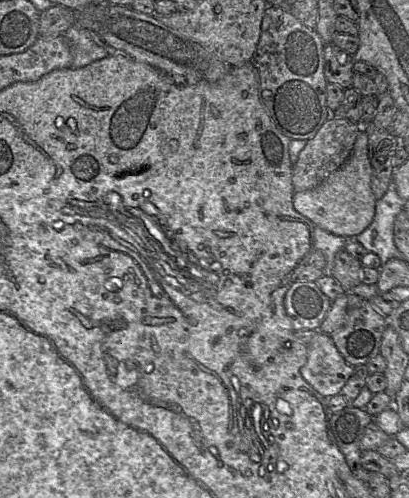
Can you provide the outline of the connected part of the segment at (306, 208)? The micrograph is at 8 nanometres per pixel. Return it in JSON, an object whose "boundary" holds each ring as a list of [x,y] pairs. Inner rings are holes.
{"boundary":[[[362,129],[346,162],[317,187],[293,194],[293,207],[315,227],[334,235],[354,238],[373,221],[376,199],[371,187],[372,168],[368,155],[368,137]]]}

